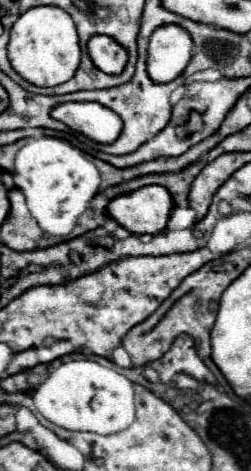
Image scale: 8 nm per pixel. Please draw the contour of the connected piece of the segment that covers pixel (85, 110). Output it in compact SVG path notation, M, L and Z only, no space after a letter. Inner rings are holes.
M62 103L52 109L52 117L98 143L114 143L122 131L120 117L100 103Z

